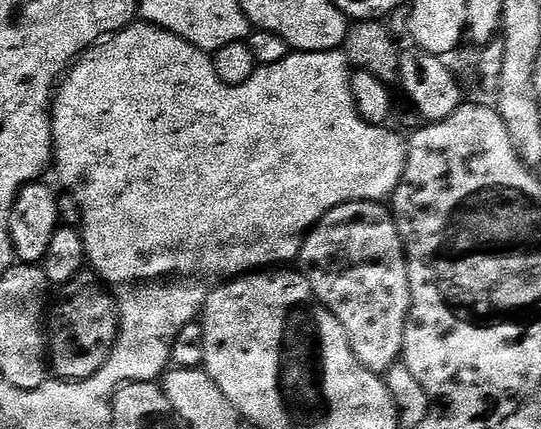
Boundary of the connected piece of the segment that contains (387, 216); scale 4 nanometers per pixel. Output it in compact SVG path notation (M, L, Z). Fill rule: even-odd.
M376 201L340 203L320 219L306 235L296 262L306 282L324 306L344 327L354 357L368 371L385 375L402 361L404 331L408 327L408 315L412 303L412 291L408 283L406 244L394 221L394 214L385 204Z

